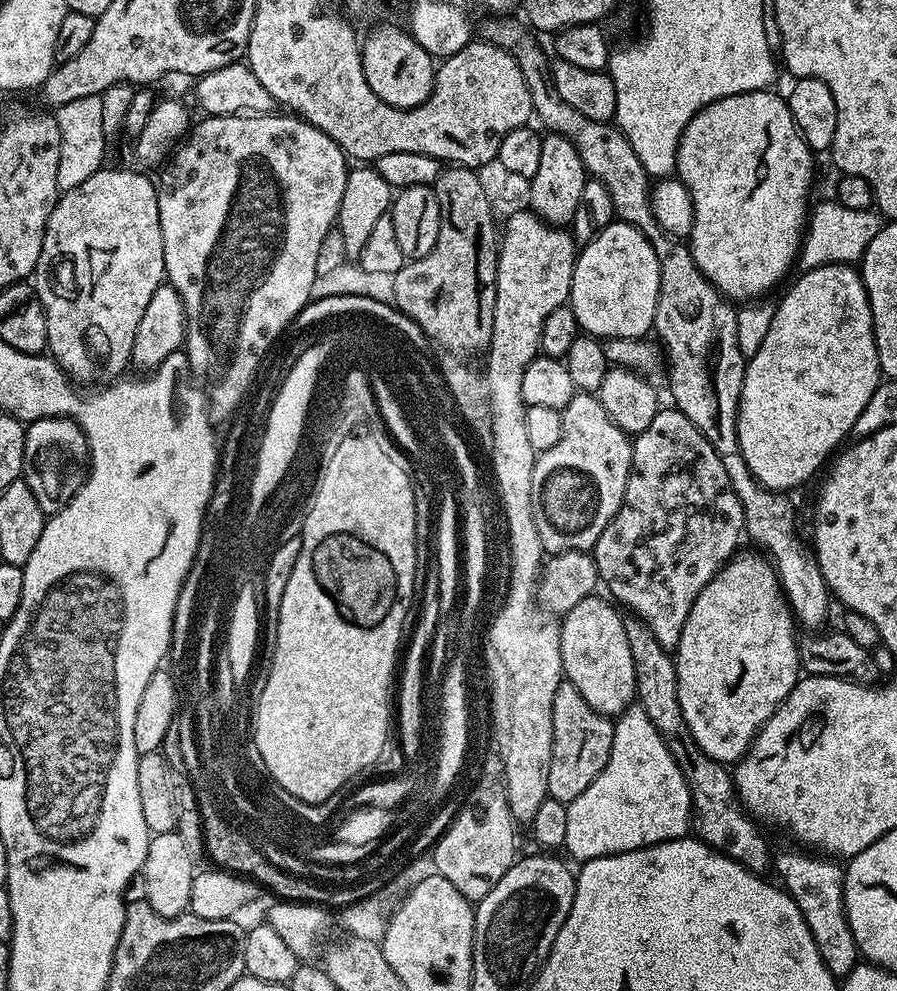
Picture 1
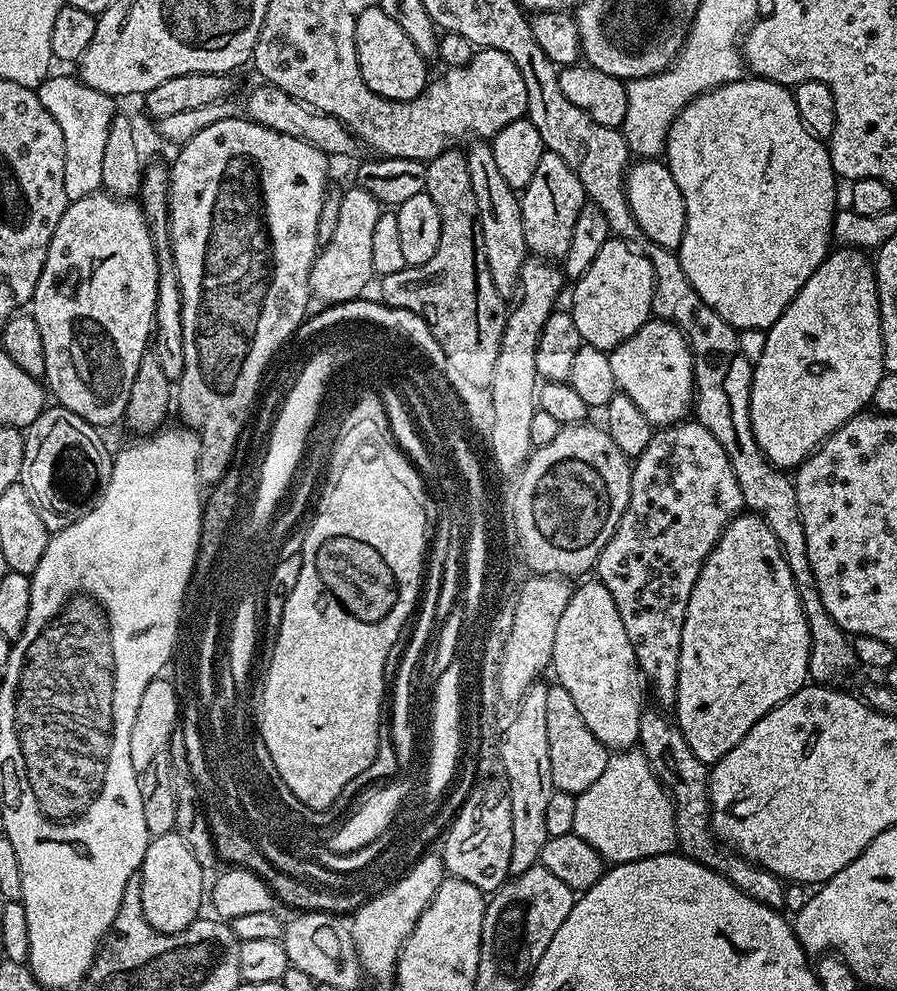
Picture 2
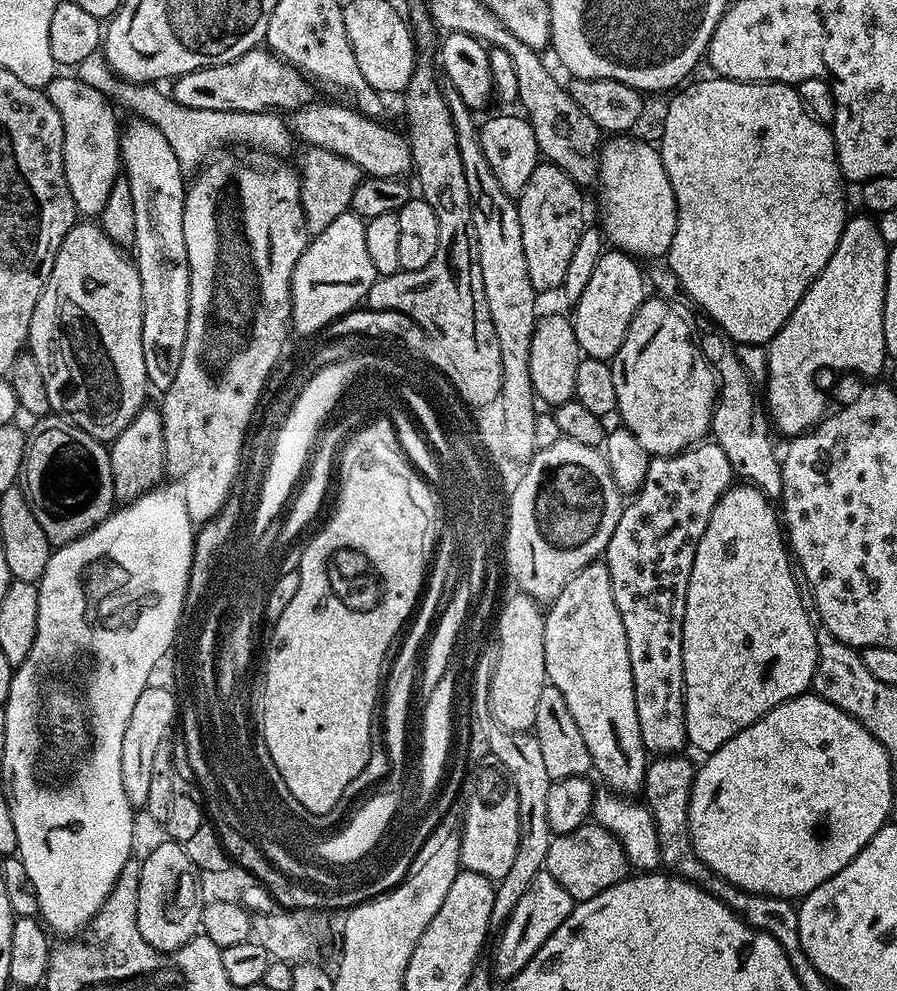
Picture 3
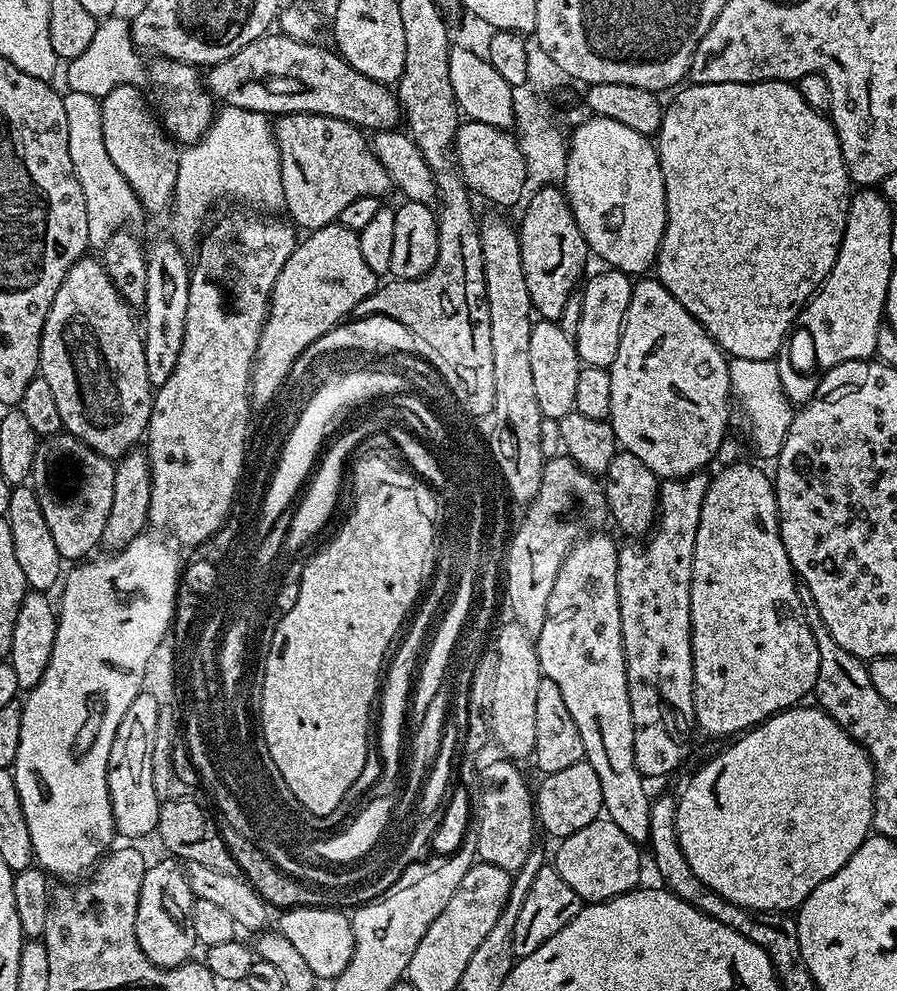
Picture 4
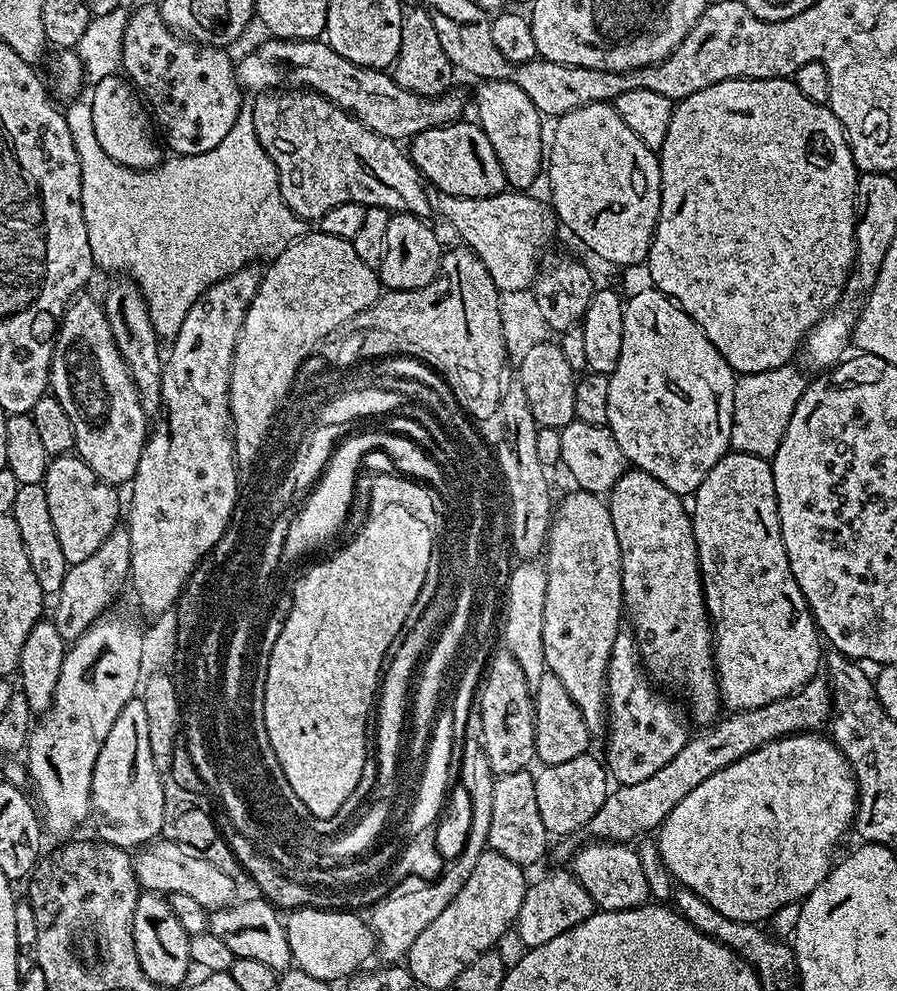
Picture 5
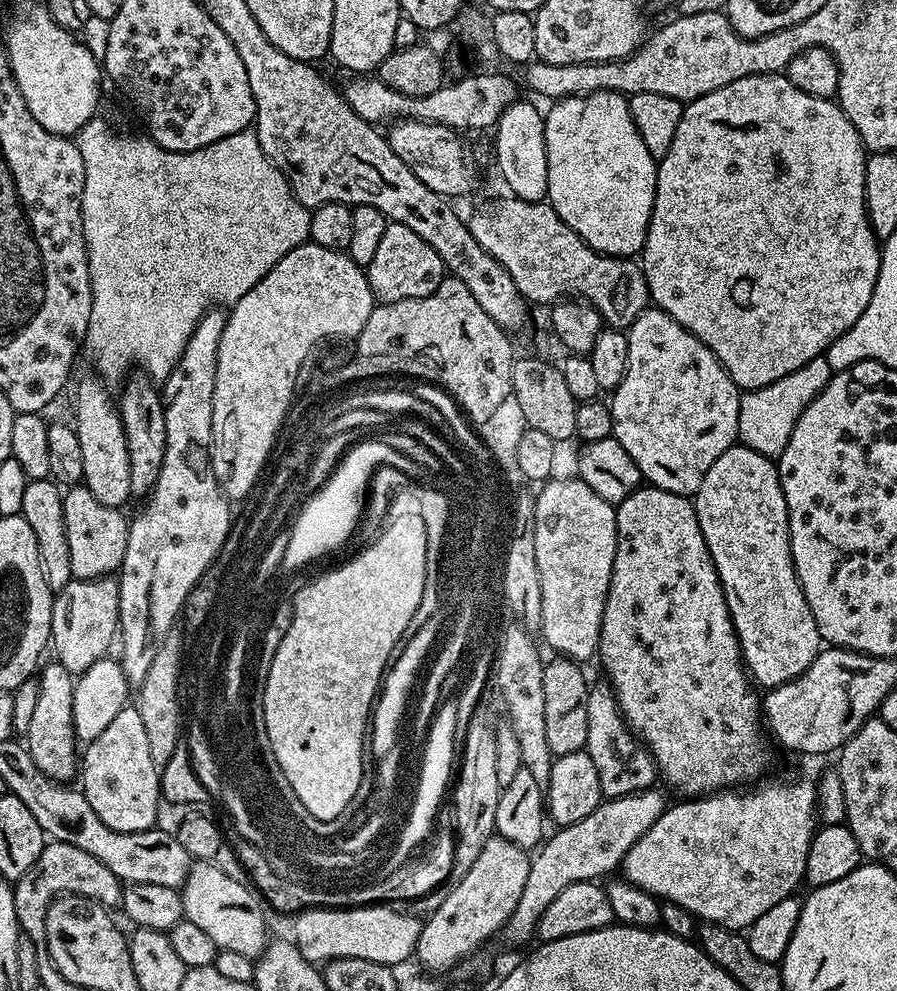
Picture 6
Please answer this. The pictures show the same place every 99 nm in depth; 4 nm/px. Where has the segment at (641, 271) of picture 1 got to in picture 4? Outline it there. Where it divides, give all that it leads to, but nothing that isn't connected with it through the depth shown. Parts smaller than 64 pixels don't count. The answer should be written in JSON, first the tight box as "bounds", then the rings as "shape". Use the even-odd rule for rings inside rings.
{"bounds":[574,271,633,369],"shape":[[[603,271],[588,285],[583,285],[582,316],[574,339],[581,365],[609,369],[618,354],[619,339],[622,338],[624,319],[630,306],[633,281],[625,273]]]}

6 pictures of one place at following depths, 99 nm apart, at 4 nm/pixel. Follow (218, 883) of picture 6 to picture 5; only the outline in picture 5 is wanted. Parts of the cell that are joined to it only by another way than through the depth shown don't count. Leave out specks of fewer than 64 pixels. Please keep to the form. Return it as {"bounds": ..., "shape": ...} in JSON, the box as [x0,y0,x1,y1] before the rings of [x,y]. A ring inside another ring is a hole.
{"bounds":[208,897,293,974],"shape":[[[263,897],[241,899],[226,908],[215,909],[208,917],[208,927],[222,942],[226,942],[233,957],[256,958],[278,974],[287,971],[293,963],[286,936],[286,929],[277,909]]]}

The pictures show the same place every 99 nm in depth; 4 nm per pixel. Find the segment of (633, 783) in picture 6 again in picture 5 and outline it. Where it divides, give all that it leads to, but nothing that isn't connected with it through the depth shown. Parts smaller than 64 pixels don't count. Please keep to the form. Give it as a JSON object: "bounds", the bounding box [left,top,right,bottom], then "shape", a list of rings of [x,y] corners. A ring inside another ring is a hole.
{"bounds":[602,630,690,785],"shape":[[[621,630],[614,638],[606,666],[604,690],[608,745],[604,748],[602,760],[609,777],[617,785],[646,782],[650,774],[662,770],[662,766],[666,766],[666,762],[670,762],[678,750],[682,750],[682,746],[690,739],[690,731],[685,713],[676,712],[675,706],[666,697],[655,692],[657,689],[653,681],[640,663],[640,650],[631,631]]]}

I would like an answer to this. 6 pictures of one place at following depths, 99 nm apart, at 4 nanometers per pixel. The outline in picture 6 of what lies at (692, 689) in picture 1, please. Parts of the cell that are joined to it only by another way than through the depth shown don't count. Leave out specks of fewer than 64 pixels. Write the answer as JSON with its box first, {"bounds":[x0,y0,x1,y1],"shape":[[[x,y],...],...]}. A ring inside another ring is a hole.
{"bounds":[694,446,822,689],"shape":[[[731,446],[706,472],[694,495],[694,503],[698,526],[702,526],[702,538],[706,538],[710,558],[724,587],[724,597],[740,643],[743,667],[757,685],[761,684],[761,689],[776,688],[805,672],[822,650],[814,614],[810,614],[810,606],[794,570],[786,498],[782,494],[777,465],[760,452]]]}

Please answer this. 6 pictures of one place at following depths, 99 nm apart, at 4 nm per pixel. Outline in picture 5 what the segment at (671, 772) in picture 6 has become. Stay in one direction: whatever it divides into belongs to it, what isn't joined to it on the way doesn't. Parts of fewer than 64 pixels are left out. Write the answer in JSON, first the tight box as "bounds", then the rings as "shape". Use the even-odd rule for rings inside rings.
{"bounds":[606,470,722,726],"shape":[[[626,470],[606,496],[610,522],[614,522],[614,534],[618,534],[624,612],[627,623],[628,620],[632,623],[630,631],[636,637],[640,663],[657,685],[684,684],[684,696],[688,699],[687,711],[690,716],[692,711],[691,719],[696,719],[700,726],[708,726],[721,715],[722,705],[716,686],[712,622],[708,619],[704,587],[700,581],[700,563],[692,517],[683,502],[685,501],[680,494],[668,489],[658,478],[639,470]]]}

